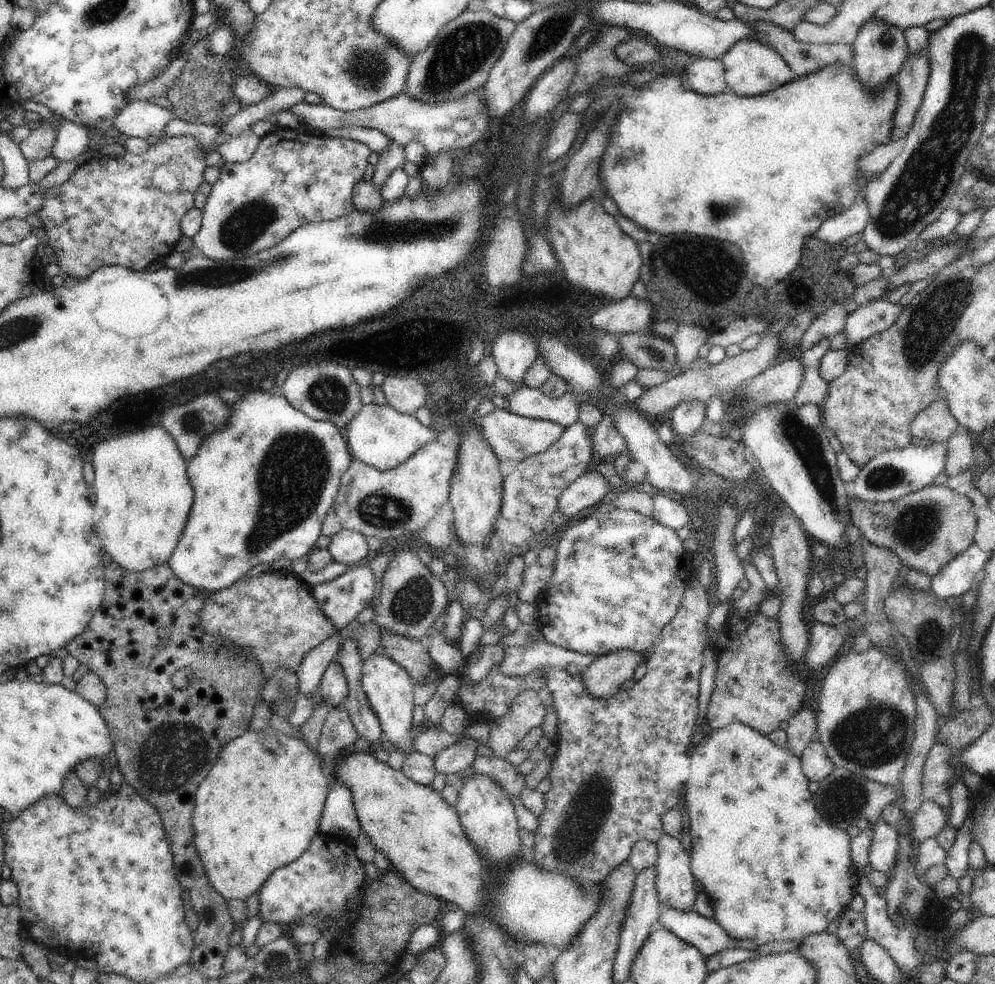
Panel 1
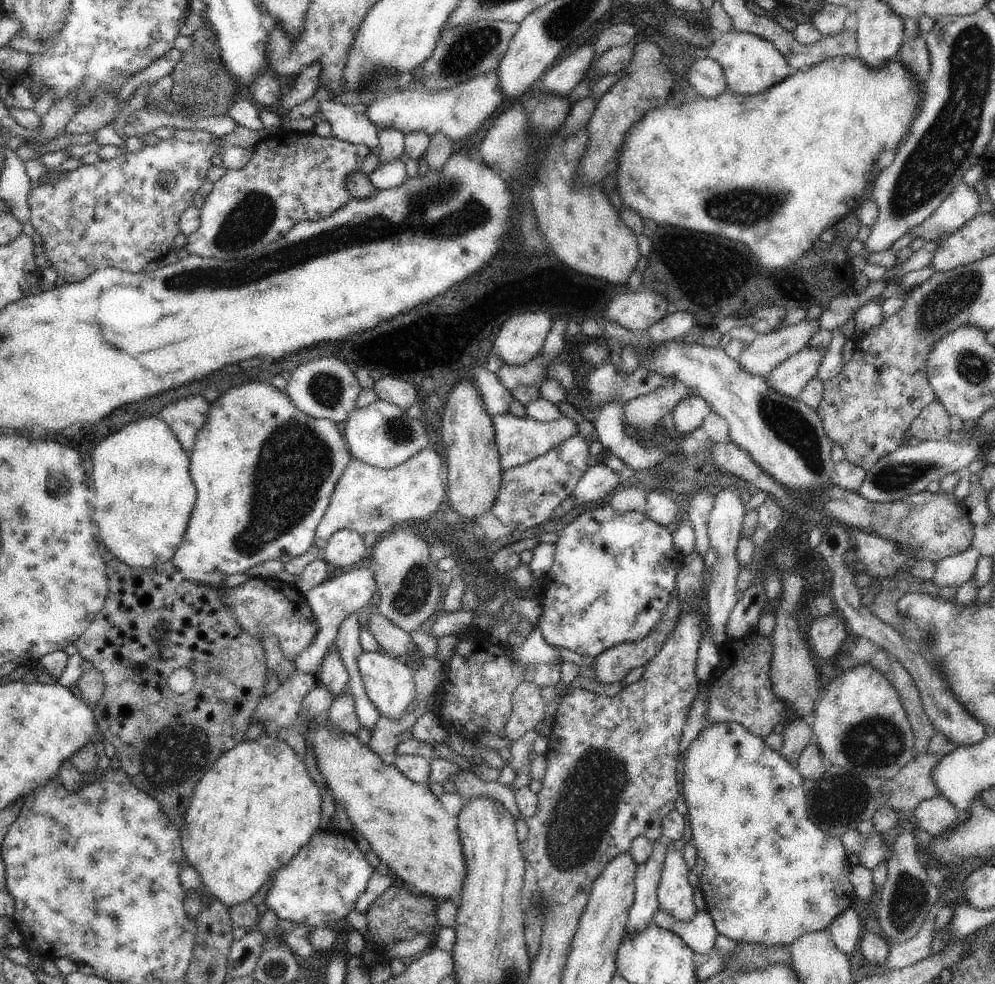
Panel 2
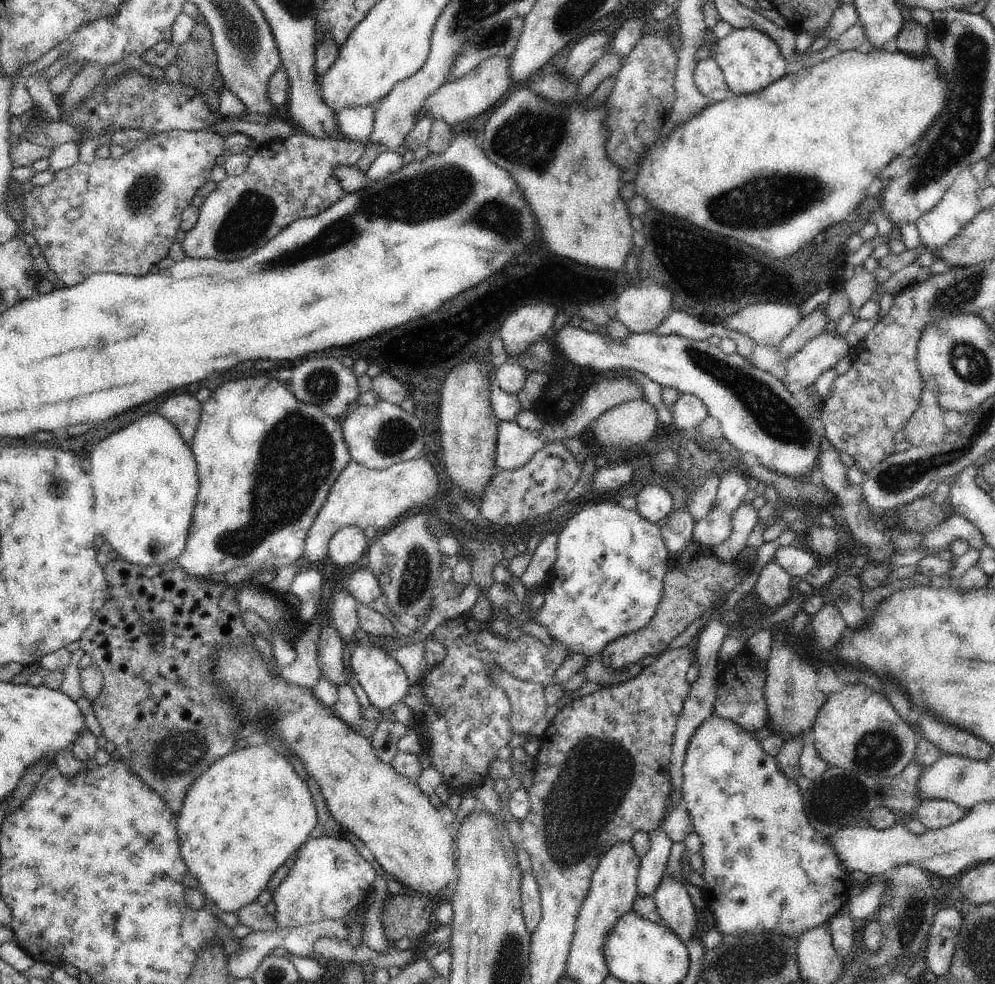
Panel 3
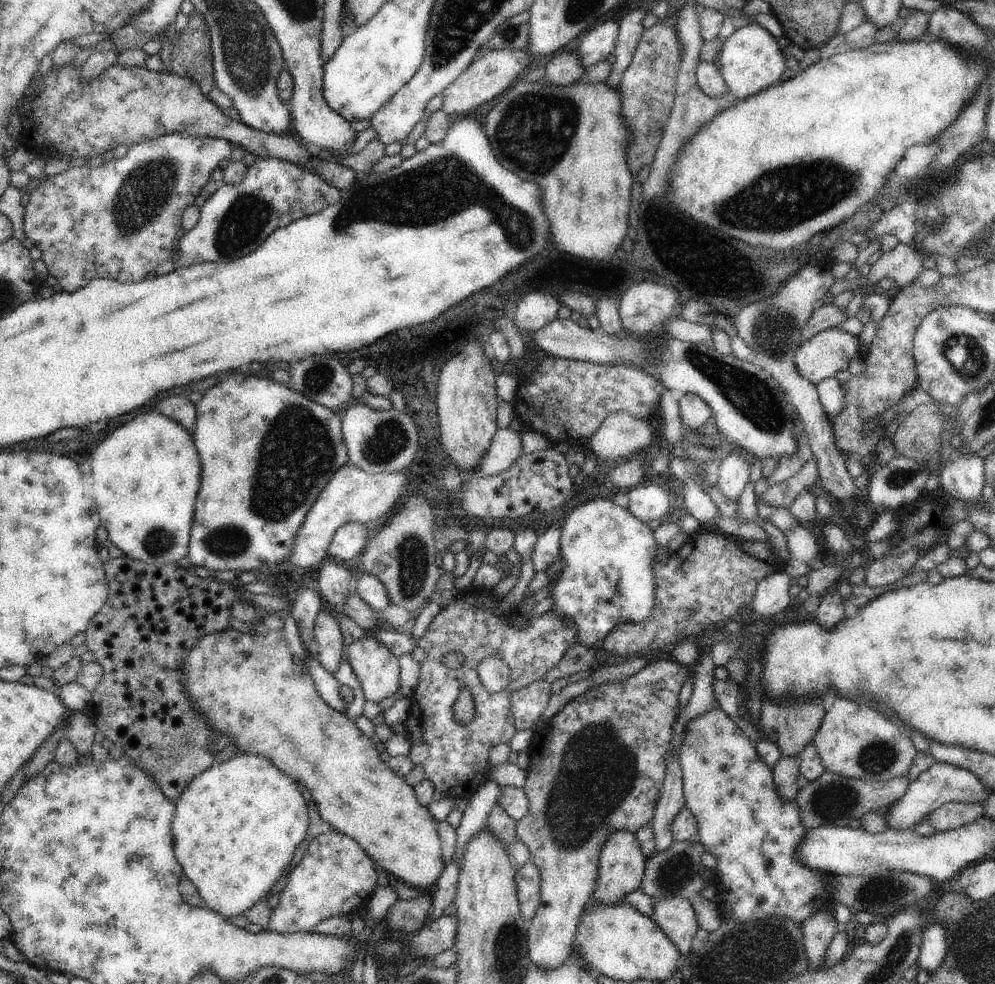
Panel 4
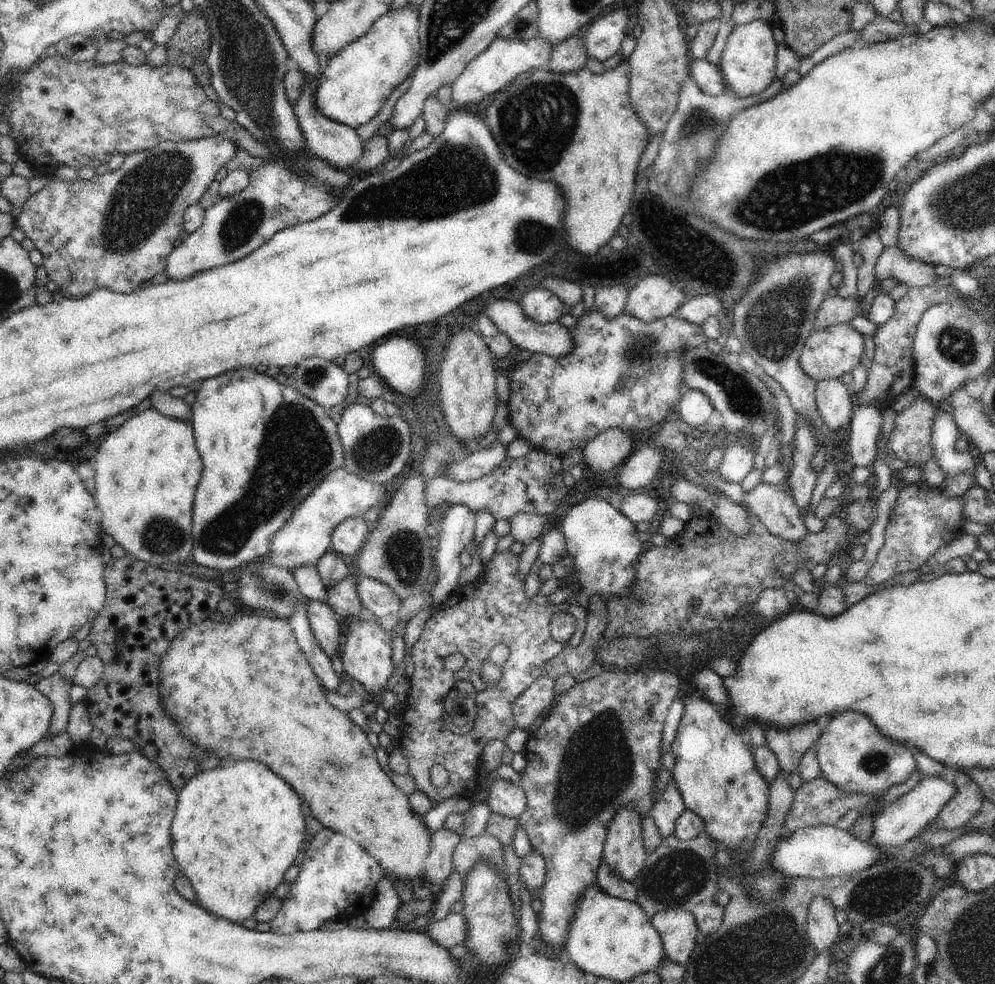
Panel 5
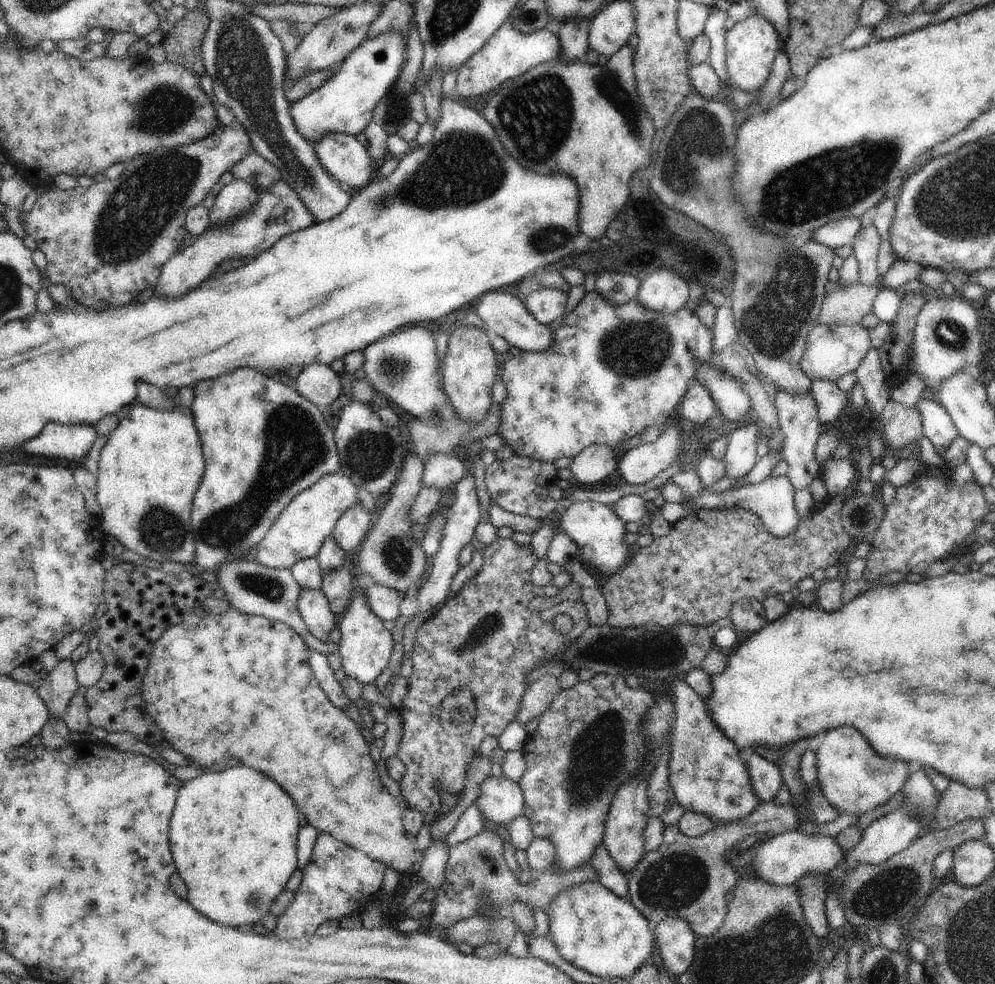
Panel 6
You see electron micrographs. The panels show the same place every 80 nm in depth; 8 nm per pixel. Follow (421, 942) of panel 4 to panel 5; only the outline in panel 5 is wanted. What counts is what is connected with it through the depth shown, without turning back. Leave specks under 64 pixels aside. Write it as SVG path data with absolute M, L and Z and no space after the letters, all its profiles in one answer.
M450 913L441 922L432 920L424 929L440 946L451 949L467 940L469 926L462 913Z

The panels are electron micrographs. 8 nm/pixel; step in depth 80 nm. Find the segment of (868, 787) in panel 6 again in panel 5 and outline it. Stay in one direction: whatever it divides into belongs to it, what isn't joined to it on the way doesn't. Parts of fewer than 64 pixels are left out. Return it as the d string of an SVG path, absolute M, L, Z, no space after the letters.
M856 712L836 716L828 724L828 732L816 742L821 776L843 793L867 793L878 797L892 786L904 784L916 769L914 756L908 748L896 746L876 734L876 728L868 718Z

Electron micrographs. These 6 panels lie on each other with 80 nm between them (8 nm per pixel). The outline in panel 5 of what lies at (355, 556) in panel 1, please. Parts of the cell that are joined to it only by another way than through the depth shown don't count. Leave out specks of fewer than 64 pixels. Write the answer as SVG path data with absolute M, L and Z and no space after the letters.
M351 516L340 521L331 536L331 546L340 556L356 554L367 541L372 525L363 516Z

